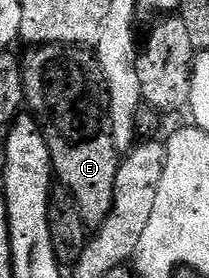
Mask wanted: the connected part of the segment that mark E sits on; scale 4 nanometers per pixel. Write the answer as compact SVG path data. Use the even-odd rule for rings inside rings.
M34 45L25 51L25 58L23 54L19 62L22 86L25 89L24 105L35 119L38 130L43 132L56 181L75 200L86 227L100 227L113 207L115 176L119 165L119 151L113 147L113 138L109 135L107 125L107 110L102 105L101 68L96 57L80 45Z

